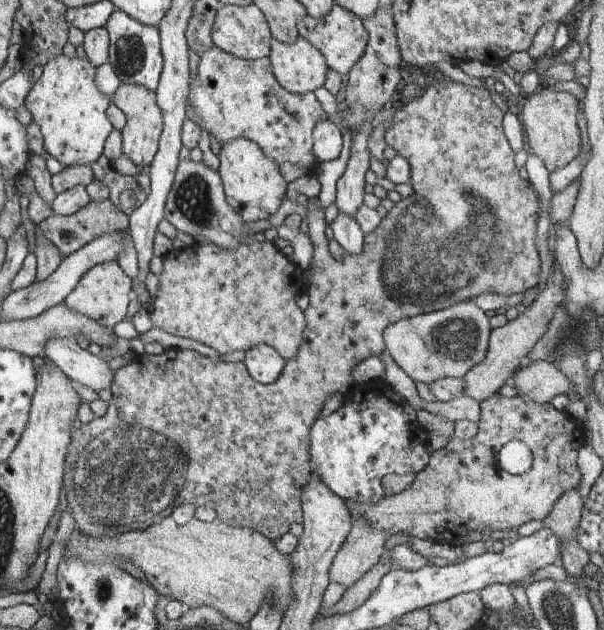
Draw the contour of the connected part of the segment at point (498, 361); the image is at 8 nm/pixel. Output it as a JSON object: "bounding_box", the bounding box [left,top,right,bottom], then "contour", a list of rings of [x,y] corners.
{"bounding_box":[462,260,565,403],"contour":[[[554,260],[554,264],[552,265],[552,274],[548,277],[546,284],[544,284],[544,288],[542,288],[542,292],[534,298],[532,304],[530,304],[530,306],[528,306],[522,314],[516,316],[514,320],[510,320],[510,322],[508,321],[507,324],[504,324],[501,328],[492,328],[490,330],[484,359],[478,362],[475,366],[472,366],[470,371],[466,372],[462,378],[462,396],[468,396],[468,398],[472,398],[475,402],[480,403],[482,400],[489,398],[492,394],[497,393],[497,390],[504,384],[509,383],[510,379],[513,377],[513,374],[522,365],[524,356],[527,356],[528,352],[532,349],[532,346],[534,346],[534,342],[536,342],[538,338],[542,338],[542,334],[546,332],[548,322],[552,320],[554,310],[558,308],[558,304],[565,301],[565,290],[562,290],[563,281],[563,276],[560,274],[560,270]]]}

